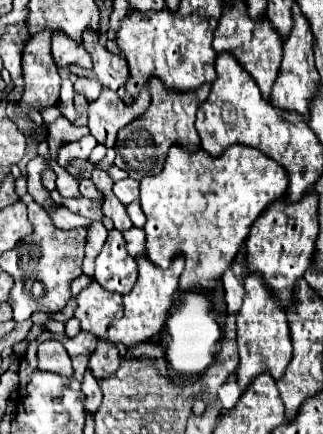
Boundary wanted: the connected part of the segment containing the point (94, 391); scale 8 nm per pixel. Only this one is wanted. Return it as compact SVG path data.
M87 372L83 380L83 394L85 394L85 414L95 414L101 404L101 388L99 382L93 380L93 374Z

